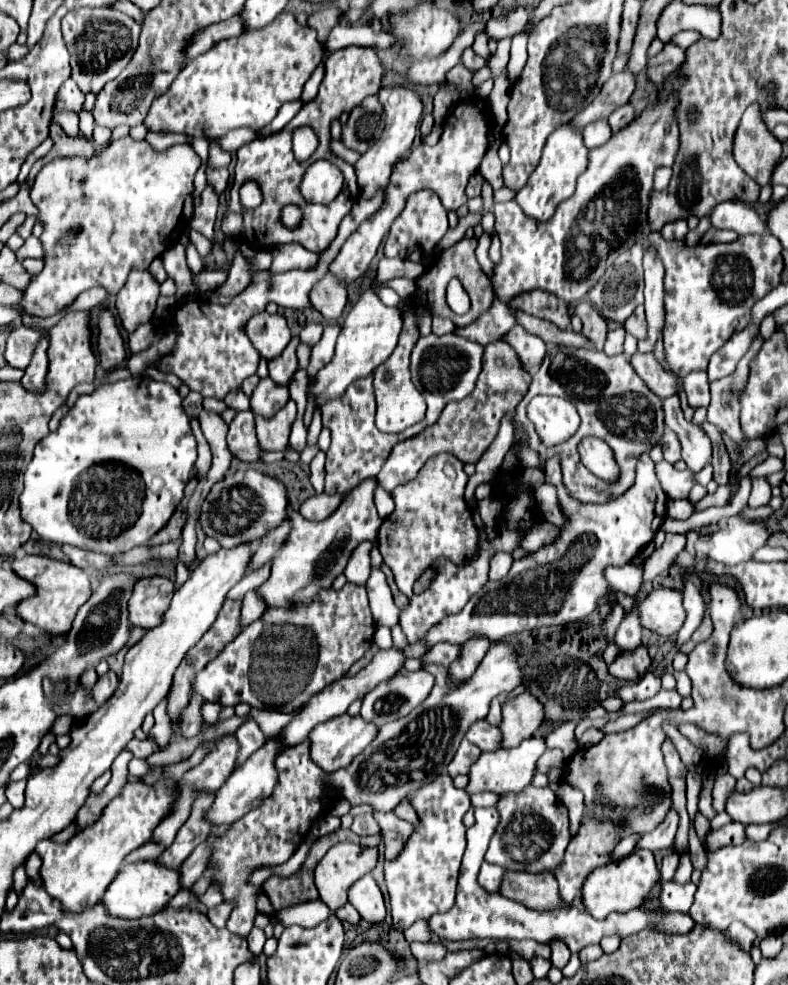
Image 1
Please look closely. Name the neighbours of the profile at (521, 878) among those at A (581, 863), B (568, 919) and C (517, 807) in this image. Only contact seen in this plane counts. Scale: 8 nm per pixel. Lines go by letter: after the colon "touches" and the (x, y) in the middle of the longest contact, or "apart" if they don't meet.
A: touches (557, 888)
B: touches (529, 906)
C: touches (528, 871)

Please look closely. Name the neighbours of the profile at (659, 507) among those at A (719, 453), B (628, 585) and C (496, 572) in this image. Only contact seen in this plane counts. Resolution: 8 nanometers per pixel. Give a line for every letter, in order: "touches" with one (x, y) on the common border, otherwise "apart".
A: apart
B: touches (612, 566)
C: touches (505, 576)

